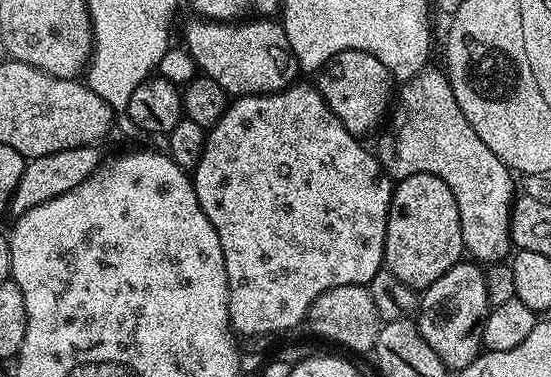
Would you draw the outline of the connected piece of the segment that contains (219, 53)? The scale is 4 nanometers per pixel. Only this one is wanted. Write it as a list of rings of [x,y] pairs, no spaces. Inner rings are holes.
[[[266,16],[232,22],[194,21],[198,22],[190,22],[186,26],[185,49],[194,58],[197,69],[205,77],[216,80],[227,95],[272,94],[276,90],[285,90],[295,81],[294,54],[282,31],[281,21]]]

